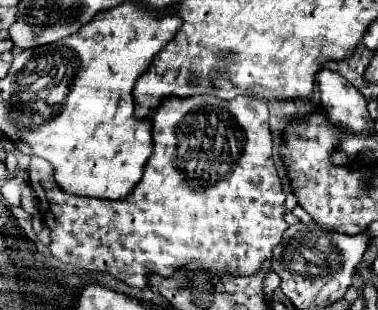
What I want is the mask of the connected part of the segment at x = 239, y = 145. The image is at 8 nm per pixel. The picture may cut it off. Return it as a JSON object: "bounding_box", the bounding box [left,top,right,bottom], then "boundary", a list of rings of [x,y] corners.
{"bounding_box":[28,94,288,288],"boundary":[[[202,94],[202,96],[190,96],[190,98],[176,98],[170,96],[162,100],[162,104],[154,112],[154,132],[156,134],[156,150],[152,158],[146,162],[142,180],[134,186],[134,190],[124,198],[124,200],[106,200],[106,198],[90,198],[90,196],[78,196],[78,194],[68,194],[64,192],[56,182],[54,182],[54,168],[40,156],[32,156],[28,174],[30,174],[30,186],[36,192],[38,204],[40,204],[40,214],[46,220],[50,228],[50,252],[72,266],[80,266],[86,270],[96,270],[96,272],[108,272],[116,280],[126,282],[128,286],[138,286],[144,288],[148,284],[148,274],[156,272],[160,276],[172,276],[174,270],[178,268],[192,268],[192,270],[208,270],[208,272],[224,272],[228,270],[230,274],[252,274],[256,272],[264,260],[272,258],[274,246],[282,242],[282,236],[288,228],[284,222],[282,214],[286,212],[284,208],[284,194],[282,194],[282,182],[276,174],[274,160],[272,160],[272,136],[270,136],[270,126],[268,126],[268,102],[266,98],[252,98],[252,102],[244,102],[238,98],[232,100],[220,100],[214,94]]]}

